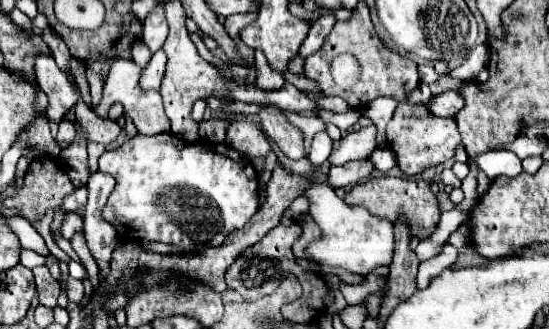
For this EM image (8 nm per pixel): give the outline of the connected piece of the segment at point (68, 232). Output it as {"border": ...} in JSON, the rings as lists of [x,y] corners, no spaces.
{"border":[[[71,213],[71,215],[67,215],[65,225],[63,225],[63,237],[69,241],[69,239],[73,239],[75,233],[83,233],[83,219],[81,219],[81,215]]]}

